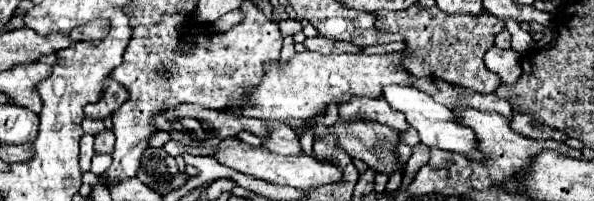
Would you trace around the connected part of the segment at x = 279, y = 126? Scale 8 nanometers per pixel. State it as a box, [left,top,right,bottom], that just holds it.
[261,120,301,154]

